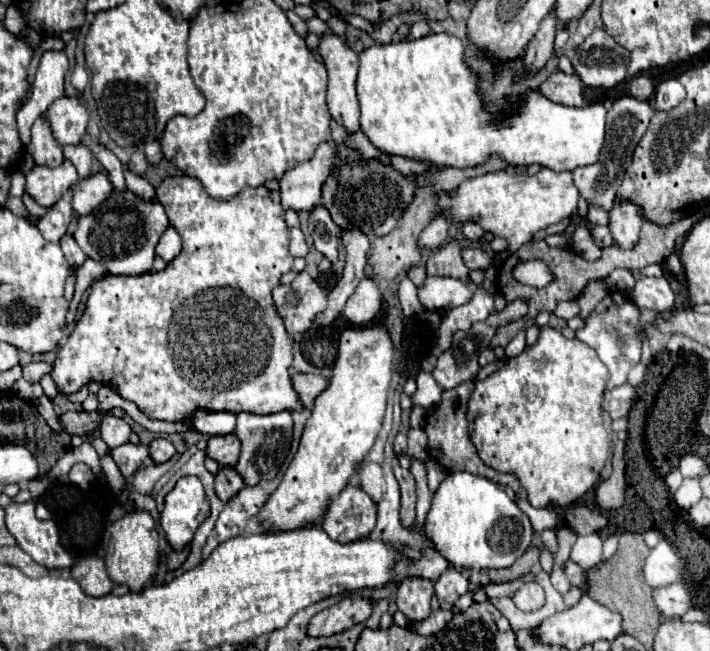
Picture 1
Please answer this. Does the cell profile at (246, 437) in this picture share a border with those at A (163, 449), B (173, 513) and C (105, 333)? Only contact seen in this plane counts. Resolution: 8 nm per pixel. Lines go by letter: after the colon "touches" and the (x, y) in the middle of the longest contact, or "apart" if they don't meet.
A: apart
B: apart
C: touches (264, 414)

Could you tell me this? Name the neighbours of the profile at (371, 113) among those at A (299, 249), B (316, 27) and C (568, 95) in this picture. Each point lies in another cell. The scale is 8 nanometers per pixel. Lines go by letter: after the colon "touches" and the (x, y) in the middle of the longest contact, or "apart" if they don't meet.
A: apart
B: apart
C: touches (558, 102)

